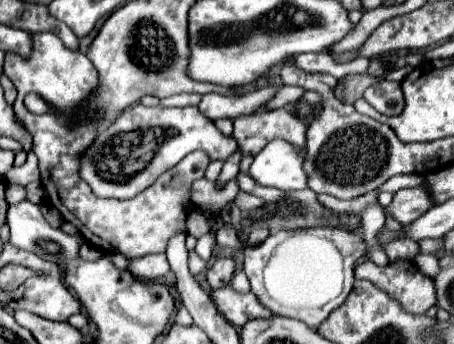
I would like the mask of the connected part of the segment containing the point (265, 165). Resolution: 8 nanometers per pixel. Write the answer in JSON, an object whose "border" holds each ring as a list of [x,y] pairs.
{"border":[[[276,138],[268,142],[260,154],[256,154],[250,166],[250,176],[262,186],[274,186],[280,190],[304,190],[308,188],[304,162],[306,150]]]}

